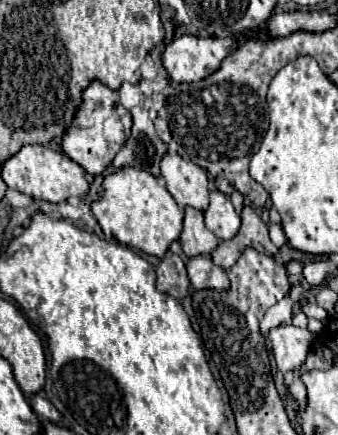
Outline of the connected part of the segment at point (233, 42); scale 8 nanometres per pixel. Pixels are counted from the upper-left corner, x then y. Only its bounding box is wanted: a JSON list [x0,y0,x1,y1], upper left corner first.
[162,35,240,83]

